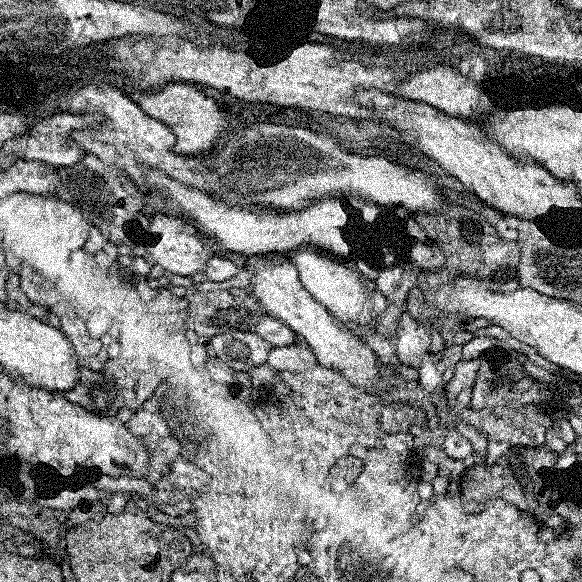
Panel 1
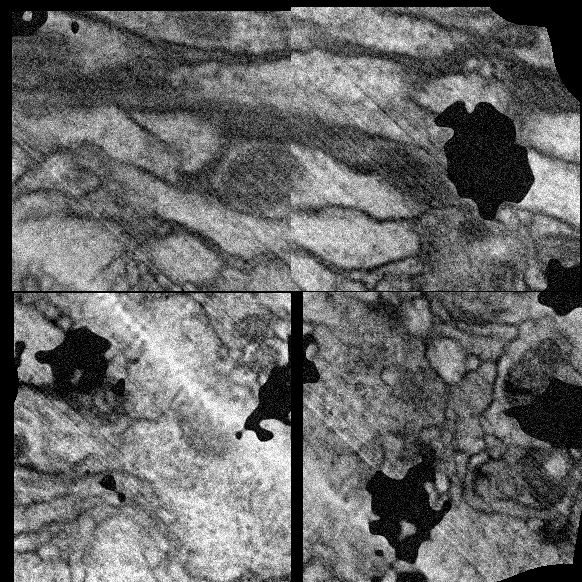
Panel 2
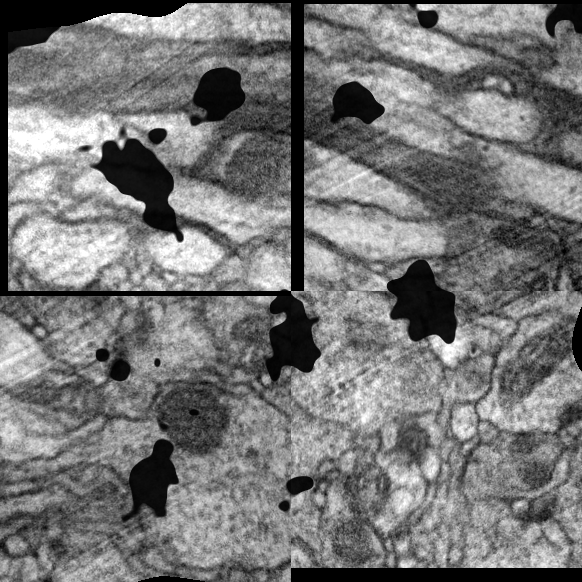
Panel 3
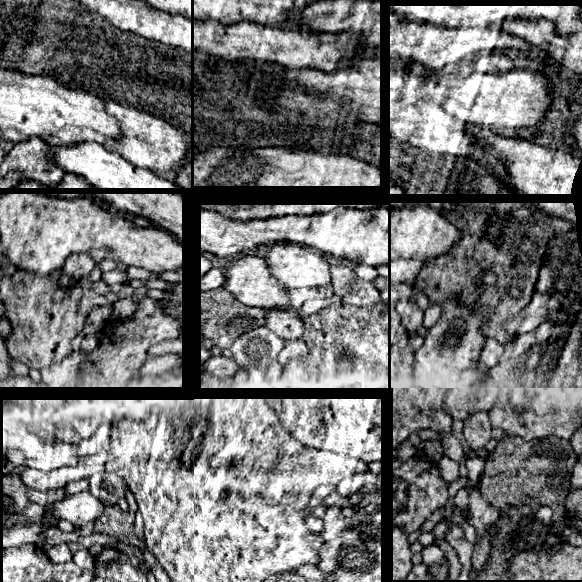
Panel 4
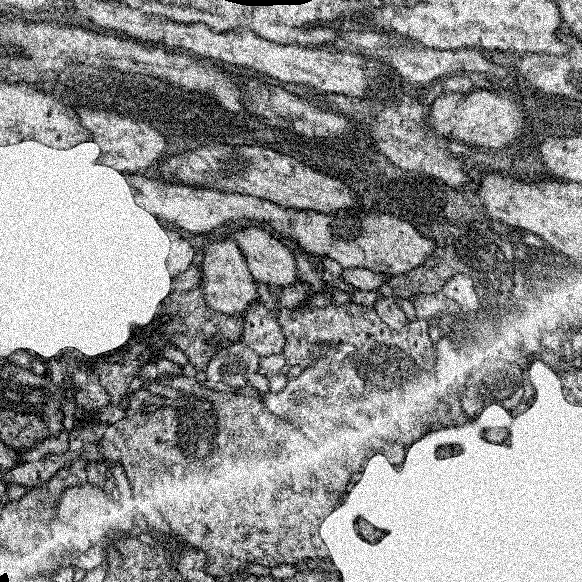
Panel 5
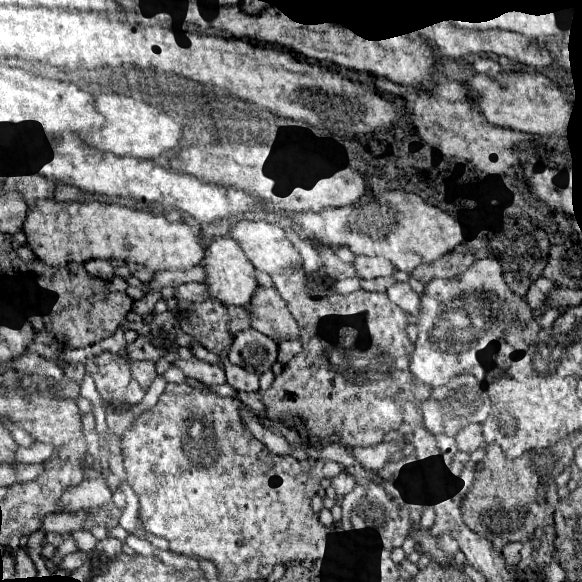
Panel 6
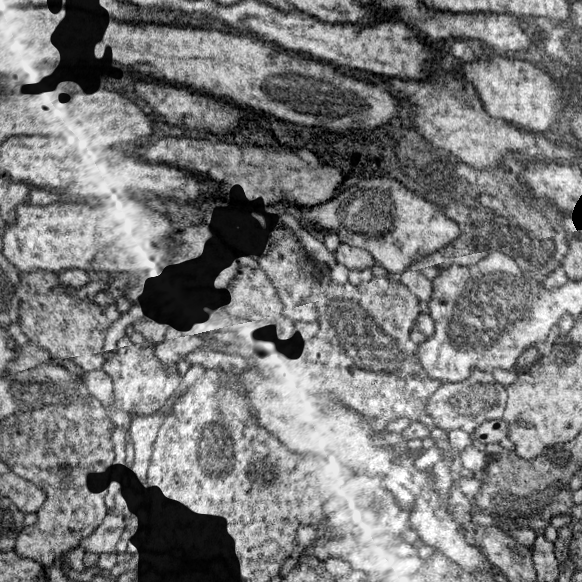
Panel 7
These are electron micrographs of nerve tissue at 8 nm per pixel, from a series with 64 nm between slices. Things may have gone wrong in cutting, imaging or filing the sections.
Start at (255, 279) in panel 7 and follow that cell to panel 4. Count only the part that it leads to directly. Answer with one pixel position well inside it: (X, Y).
(286, 324)

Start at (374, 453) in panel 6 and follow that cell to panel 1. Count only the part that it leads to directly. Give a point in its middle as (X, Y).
(254, 519)

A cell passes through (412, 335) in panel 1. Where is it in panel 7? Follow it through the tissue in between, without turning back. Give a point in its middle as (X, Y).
(419, 284)

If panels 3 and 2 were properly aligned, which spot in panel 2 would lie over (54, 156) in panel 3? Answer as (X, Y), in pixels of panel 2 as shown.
(63, 144)

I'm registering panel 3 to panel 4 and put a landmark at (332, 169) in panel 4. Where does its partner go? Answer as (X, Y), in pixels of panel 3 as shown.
(351, 175)

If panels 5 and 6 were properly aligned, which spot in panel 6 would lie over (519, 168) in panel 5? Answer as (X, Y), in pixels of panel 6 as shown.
(555, 151)

